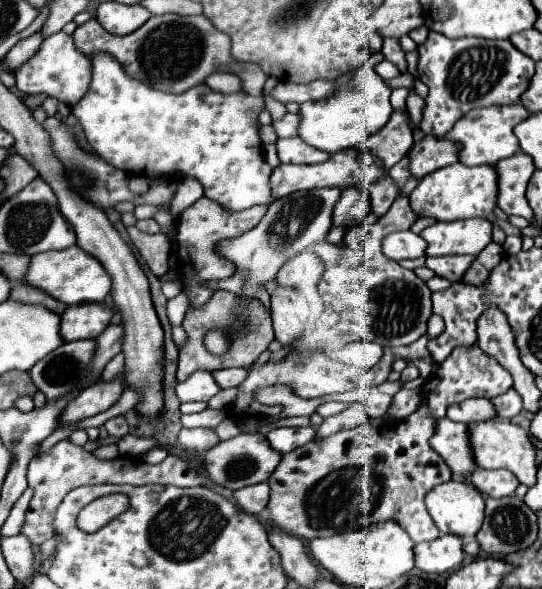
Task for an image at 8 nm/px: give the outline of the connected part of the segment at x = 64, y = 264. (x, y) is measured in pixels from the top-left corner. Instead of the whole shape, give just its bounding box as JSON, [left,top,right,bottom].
[21,247,111,305]

